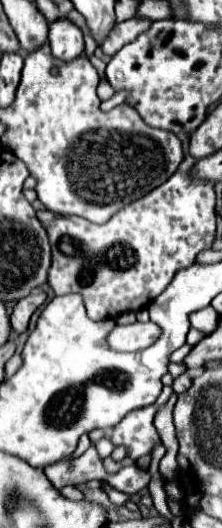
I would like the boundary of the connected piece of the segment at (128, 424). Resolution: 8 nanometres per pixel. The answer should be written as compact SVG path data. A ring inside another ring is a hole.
M147 406L147 408L137 408L135 412L129 412L115 428L111 428L109 440L113 446L125 446L127 456L131 460L137 460L145 446L155 446L159 442L157 430L153 426L153 416L157 408Z

